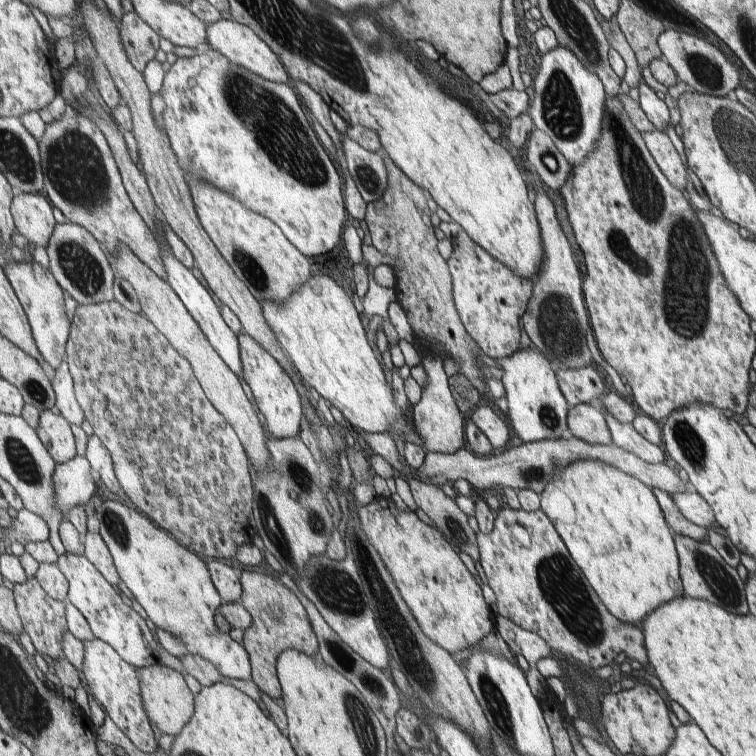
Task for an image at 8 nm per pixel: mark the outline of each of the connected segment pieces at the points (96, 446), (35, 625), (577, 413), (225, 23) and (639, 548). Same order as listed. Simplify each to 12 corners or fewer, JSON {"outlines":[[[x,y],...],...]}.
{"outlines":[[[90,436],[86,458],[98,480],[115,495],[126,495],[111,452]],[[35,577],[15,585],[24,630],[36,651],[63,652],[67,606]],[[597,404],[571,407],[568,426],[590,444],[614,442]],[[208,26],[208,47],[262,78],[292,84],[280,57],[249,26]],[[599,460],[541,494],[615,618],[683,596],[658,496]]]}

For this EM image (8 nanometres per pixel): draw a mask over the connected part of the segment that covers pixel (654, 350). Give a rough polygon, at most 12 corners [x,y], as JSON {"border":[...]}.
{"border":[[622,99],[561,188],[602,358],[741,414],[755,340]]}

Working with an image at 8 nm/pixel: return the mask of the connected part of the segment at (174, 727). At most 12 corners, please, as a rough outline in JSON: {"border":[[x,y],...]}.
{"border":[[139,670],[143,706],[158,733],[177,737],[195,715],[184,674]]}

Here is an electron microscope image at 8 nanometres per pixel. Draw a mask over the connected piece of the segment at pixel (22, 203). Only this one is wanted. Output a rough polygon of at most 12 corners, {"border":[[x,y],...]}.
{"border":[[42,193],[14,197],[12,214],[30,246],[46,248],[58,226]]}

